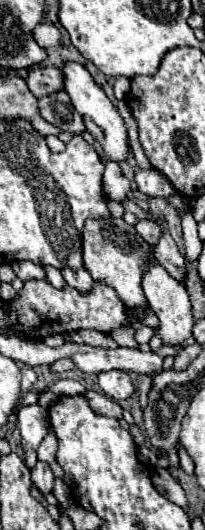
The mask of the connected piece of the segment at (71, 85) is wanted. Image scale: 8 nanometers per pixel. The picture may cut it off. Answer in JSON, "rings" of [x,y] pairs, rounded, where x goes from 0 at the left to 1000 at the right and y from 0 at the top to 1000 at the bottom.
{"rings":[[[322,117],[302,128],[322,155],[312,155],[312,170],[332,174],[332,181],[351,185],[351,200],[371,204],[371,211],[400,219],[420,245],[488,268],[507,294],[546,306],[615,306],[634,294],[634,272],[624,272],[624,253],[615,253],[615,238],[595,230],[595,219],[576,215],[576,208],[556,204],[556,196],[527,189],[527,181],[507,177],[507,170],[449,151],[439,136],[371,117]]]}

